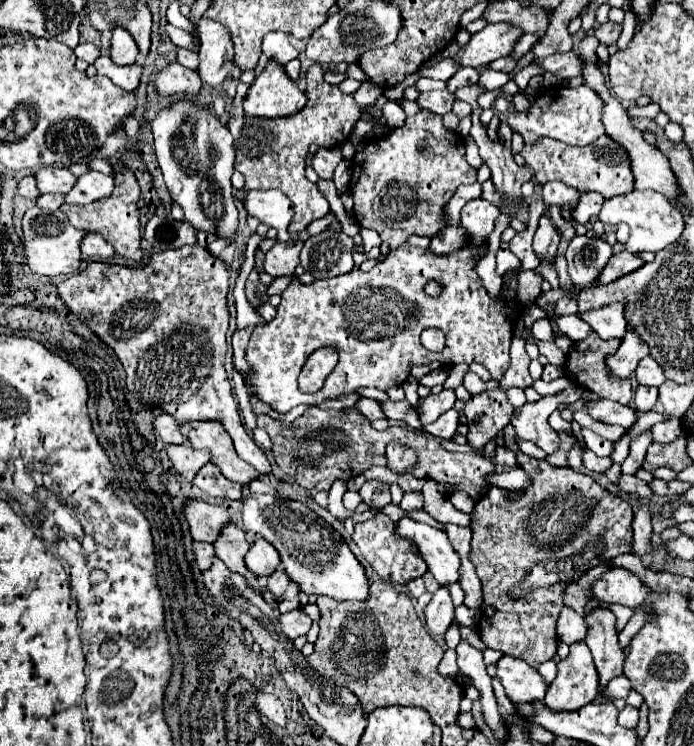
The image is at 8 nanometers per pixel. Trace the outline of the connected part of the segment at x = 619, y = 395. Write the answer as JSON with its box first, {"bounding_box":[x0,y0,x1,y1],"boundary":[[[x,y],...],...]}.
{"bounding_box":[565,333,633,405],"boundary":[[[591,333],[587,339],[577,341],[569,349],[569,353],[565,357],[565,361],[567,361],[567,369],[565,369],[567,379],[571,379],[573,383],[577,383],[579,387],[585,387],[585,389],[601,395],[603,399],[611,399],[611,401],[617,401],[621,405],[629,405],[629,401],[633,399],[633,391],[631,391],[629,379],[613,377],[611,371],[609,371],[609,367],[607,367],[607,363],[605,363],[605,359],[609,355],[613,355],[619,345],[621,345],[621,339],[609,339],[609,341],[605,341],[597,333]]]}

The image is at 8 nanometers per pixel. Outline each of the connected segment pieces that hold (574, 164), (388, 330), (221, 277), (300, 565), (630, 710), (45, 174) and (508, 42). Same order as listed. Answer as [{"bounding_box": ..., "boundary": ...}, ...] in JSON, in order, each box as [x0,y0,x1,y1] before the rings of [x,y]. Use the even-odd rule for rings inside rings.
[{"bounding_box":[521,135,633,199],"boundary":[[[601,135],[589,147],[571,147],[553,139],[541,139],[537,145],[525,145],[521,151],[525,165],[533,171],[539,185],[547,181],[563,181],[565,185],[577,191],[599,191],[605,199],[633,191],[633,171],[629,171],[629,159],[625,159],[625,151],[613,143],[607,135]]]},{"bounding_box":[247,243,521,413],"boundary":[[[403,243],[399,249],[389,251],[387,259],[383,263],[377,263],[367,273],[361,269],[353,269],[345,275],[333,277],[333,279],[321,279],[313,281],[309,285],[303,285],[297,277],[291,279],[287,289],[281,293],[281,305],[277,307],[277,317],[267,325],[257,325],[249,347],[247,347],[247,363],[253,367],[253,393],[269,403],[275,411],[287,413],[289,409],[307,403],[307,405],[319,405],[325,399],[335,399],[343,393],[353,393],[357,387],[377,387],[385,391],[387,387],[401,385],[407,377],[413,365],[429,365],[431,361],[439,361],[443,367],[457,365],[457,363],[481,363],[491,373],[491,379],[499,381],[505,373],[505,367],[509,367],[509,345],[513,337],[513,323],[517,315],[521,315],[521,305],[517,303],[517,277],[513,275],[509,279],[509,287],[501,289],[499,297],[491,297],[487,289],[483,287],[475,265],[477,261],[487,255],[489,245],[481,245],[477,249],[459,249],[449,255],[435,255],[429,247],[413,247]],[[437,281],[445,291],[437,297],[425,295],[425,283]],[[333,309],[339,309],[341,315],[337,315]],[[437,327],[445,333],[445,349],[441,353],[427,351],[419,335],[423,329]],[[321,347],[335,347],[339,361],[335,369],[327,375],[325,385],[317,393],[303,393],[297,385],[297,377],[309,359],[309,355]]]},{"bounding_box":[59,245,271,475],"boundary":[[[185,245],[181,249],[171,249],[163,253],[153,253],[151,263],[139,269],[129,269],[123,265],[109,263],[89,263],[87,269],[69,277],[59,285],[59,295],[65,305],[89,325],[119,357],[127,373],[127,389],[141,403],[165,409],[179,423],[187,421],[219,421],[231,435],[237,455],[251,463],[261,475],[271,475],[271,465],[265,453],[247,435],[235,399],[231,395],[231,385],[223,367],[227,351],[227,327],[229,327],[229,293],[231,267],[221,259],[213,257],[201,245]],[[163,369],[173,369],[173,375],[163,375]]]},{"bounding_box":[243,479,369,601],"boundary":[[[255,479],[245,491],[243,523],[247,531],[263,535],[279,551],[289,579],[295,581],[303,593],[327,595],[337,601],[367,599],[369,581],[365,567],[357,561],[343,537],[327,521],[323,527],[323,519],[317,517],[317,513],[313,513],[307,505],[299,501],[281,505],[281,497],[271,485]]]},{"bounding_box":[619,705,639,729],"boundary":[[[627,705],[621,713],[619,713],[619,725],[621,727],[627,727],[627,729],[633,729],[637,727],[637,719],[639,719],[639,709]]]},{"bounding_box":[35,167,77,193],"boundary":[[[43,167],[35,173],[37,187],[41,193],[69,193],[73,189],[73,183],[77,177],[69,169],[57,169],[57,167]]]},{"bounding_box":[425,23,523,67],"boundary":[[[497,23],[497,25],[485,25],[479,33],[471,35],[471,41],[467,47],[459,47],[457,43],[445,47],[439,55],[431,57],[425,67],[433,67],[441,59],[455,55],[461,63],[461,67],[485,67],[487,63],[507,57],[523,31],[519,27],[513,27],[511,23]]]}]

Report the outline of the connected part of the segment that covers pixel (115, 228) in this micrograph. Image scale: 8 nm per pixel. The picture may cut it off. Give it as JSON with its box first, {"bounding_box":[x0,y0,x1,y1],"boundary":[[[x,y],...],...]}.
{"bounding_box":[61,171,143,261],"boundary":[[[131,171],[115,173],[113,179],[115,179],[115,189],[109,199],[89,205],[63,205],[61,211],[69,217],[69,221],[75,227],[103,235],[115,247],[117,255],[127,257],[131,261],[141,261],[143,249],[141,249],[141,223],[139,223],[139,207],[137,207],[139,201],[137,179]]]}

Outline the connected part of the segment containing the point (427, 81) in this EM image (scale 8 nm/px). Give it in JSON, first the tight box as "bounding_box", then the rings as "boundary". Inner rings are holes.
{"bounding_box":[416,78,446,92],"boundary":[[[420,78],[417,83],[416,83],[416,87],[423,92],[426,91],[433,91],[433,90],[441,90],[444,89],[446,85],[446,82],[438,80],[438,81],[434,81],[431,78]]]}

